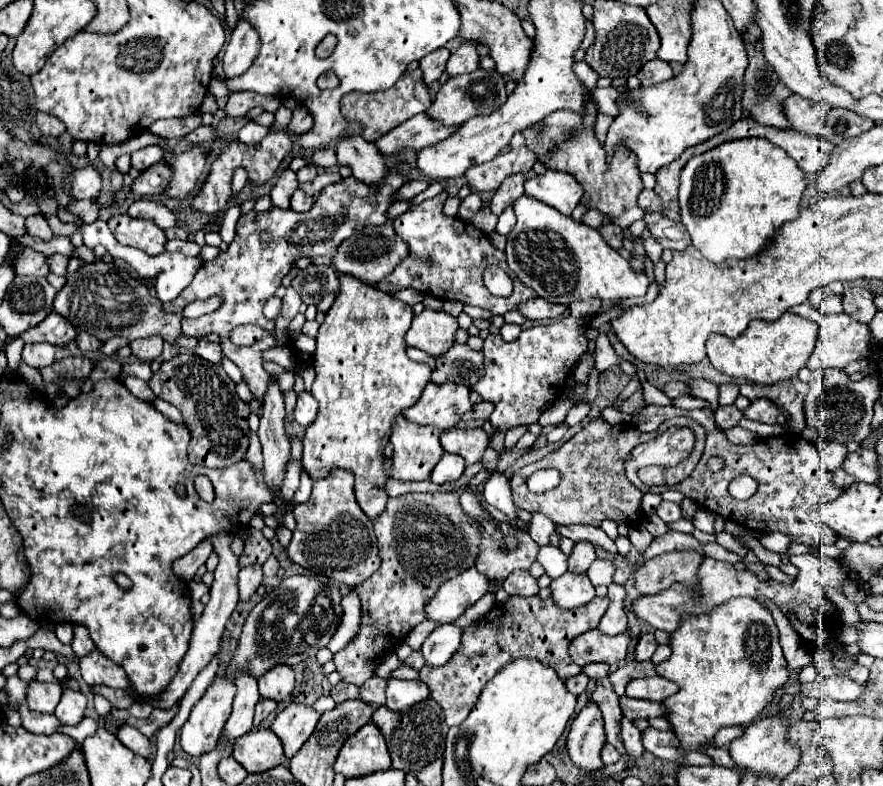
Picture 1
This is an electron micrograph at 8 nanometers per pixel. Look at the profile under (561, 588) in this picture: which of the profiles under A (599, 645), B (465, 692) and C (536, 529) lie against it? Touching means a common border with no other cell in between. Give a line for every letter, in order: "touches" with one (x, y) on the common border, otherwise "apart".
A: apart
B: touches (570, 608)
C: apart

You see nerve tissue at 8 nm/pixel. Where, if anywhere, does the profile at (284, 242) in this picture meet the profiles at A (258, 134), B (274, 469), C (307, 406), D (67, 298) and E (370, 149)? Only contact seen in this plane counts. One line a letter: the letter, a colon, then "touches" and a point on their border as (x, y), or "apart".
A: apart
B: touches (266, 388)
C: apart
D: touches (170, 311)
E: touches (368, 182)

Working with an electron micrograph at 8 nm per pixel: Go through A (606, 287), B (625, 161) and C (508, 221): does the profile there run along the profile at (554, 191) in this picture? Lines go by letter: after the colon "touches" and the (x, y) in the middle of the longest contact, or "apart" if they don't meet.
A: touches (547, 204)
B: touches (574, 177)
C: apart

